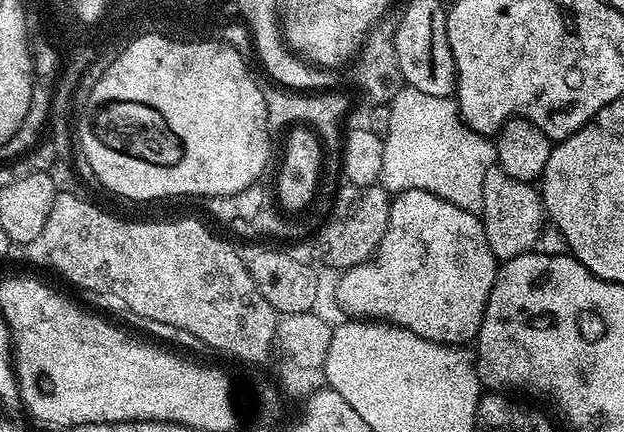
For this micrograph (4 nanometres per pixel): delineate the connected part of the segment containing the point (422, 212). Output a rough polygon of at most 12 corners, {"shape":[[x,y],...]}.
{"shape":[[392,198],[373,258],[338,276],[344,316],[434,343],[481,329],[497,260],[480,216]]}

